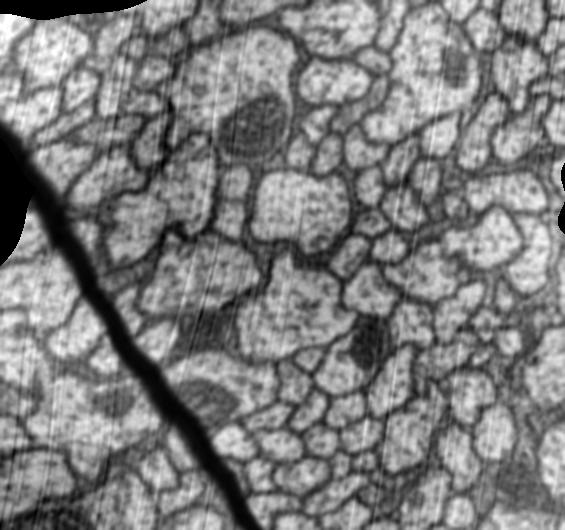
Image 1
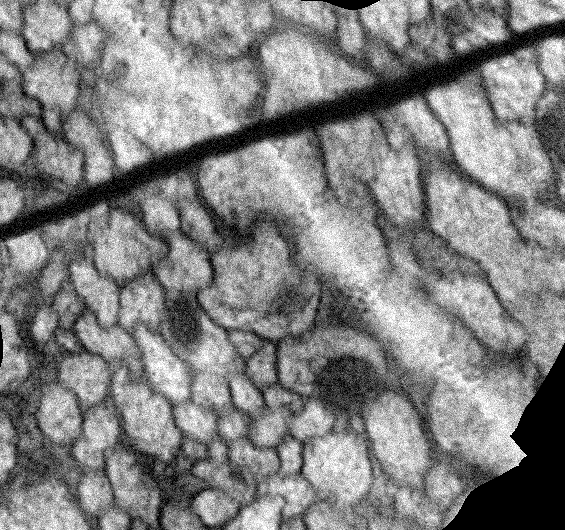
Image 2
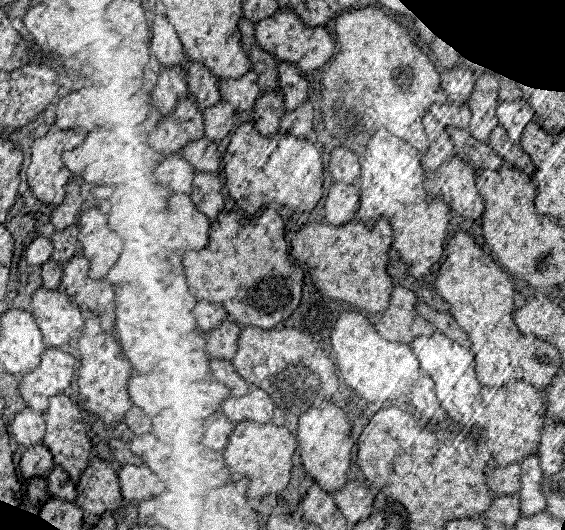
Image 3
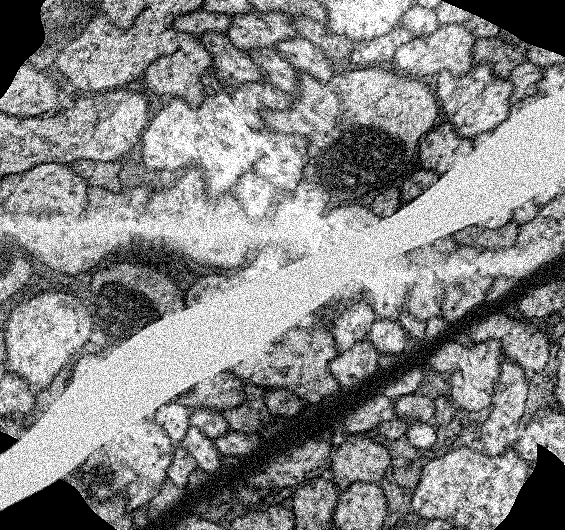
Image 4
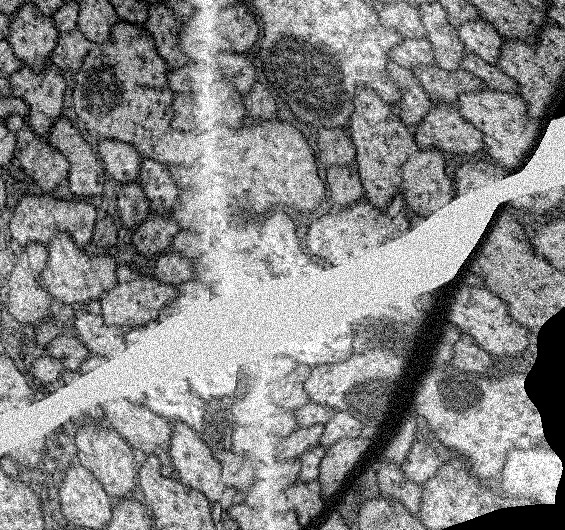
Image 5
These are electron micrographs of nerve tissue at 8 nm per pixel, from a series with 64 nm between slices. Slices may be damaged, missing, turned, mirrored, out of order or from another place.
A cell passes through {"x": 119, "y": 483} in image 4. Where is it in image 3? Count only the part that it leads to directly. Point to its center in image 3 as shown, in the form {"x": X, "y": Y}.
{"x": 264, "y": 453}

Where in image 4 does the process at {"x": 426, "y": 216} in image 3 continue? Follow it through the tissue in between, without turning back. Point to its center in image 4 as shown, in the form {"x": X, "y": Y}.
{"x": 224, "y": 133}

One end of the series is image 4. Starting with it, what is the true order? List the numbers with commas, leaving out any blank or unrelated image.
4, 5, 1, 2, 3

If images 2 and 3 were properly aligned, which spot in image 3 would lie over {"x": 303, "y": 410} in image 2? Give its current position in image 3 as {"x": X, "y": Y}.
{"x": 246, "y": 399}

